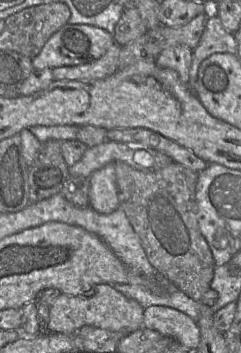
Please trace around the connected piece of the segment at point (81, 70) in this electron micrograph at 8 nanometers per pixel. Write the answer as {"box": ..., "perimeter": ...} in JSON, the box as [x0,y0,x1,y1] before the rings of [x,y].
{"box":[52,45,121,81],"perimeter":[[[111,45],[99,59],[89,63],[52,69],[54,81],[93,81],[104,79],[118,70],[121,46]]]}

